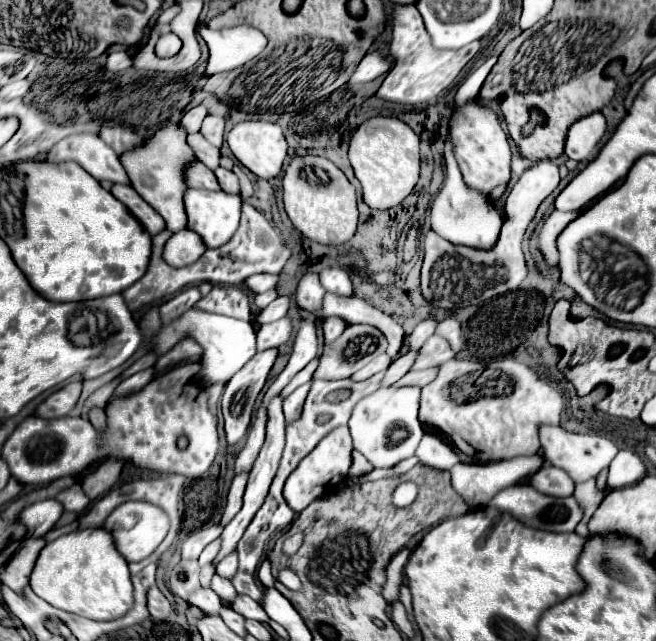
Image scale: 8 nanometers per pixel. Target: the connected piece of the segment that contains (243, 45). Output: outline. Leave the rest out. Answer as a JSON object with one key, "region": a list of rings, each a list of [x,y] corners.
{"region":[[[199,25],[197,29],[201,37],[207,41],[211,53],[205,75],[223,73],[241,67],[253,57],[257,57],[267,45],[265,35],[247,25],[221,29],[221,31],[207,29],[205,25]]]}

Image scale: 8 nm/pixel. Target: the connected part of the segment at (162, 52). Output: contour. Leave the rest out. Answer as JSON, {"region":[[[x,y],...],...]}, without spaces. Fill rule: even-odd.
{"region":[[[167,33],[167,35],[159,37],[159,41],[155,45],[157,57],[173,57],[175,53],[179,53],[179,49],[181,49],[181,39],[173,33]]]}

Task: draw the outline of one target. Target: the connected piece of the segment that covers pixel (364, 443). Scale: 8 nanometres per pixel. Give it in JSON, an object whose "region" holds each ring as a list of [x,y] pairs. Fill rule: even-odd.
{"region":[[[381,387],[355,407],[351,419],[349,419],[349,429],[351,429],[351,439],[353,447],[365,455],[365,459],[375,467],[375,469],[391,469],[397,463],[409,459],[415,455],[415,449],[421,441],[421,423],[417,421],[417,401],[419,401],[419,387]],[[393,429],[407,429],[407,439],[399,443],[391,443],[389,435]]]}

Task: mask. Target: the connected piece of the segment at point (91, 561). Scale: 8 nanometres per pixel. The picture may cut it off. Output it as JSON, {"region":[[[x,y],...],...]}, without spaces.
{"region":[[[79,529],[49,541],[33,565],[29,585],[37,597],[49,605],[97,621],[123,617],[133,605],[133,585],[127,561],[117,553],[105,529]]]}

